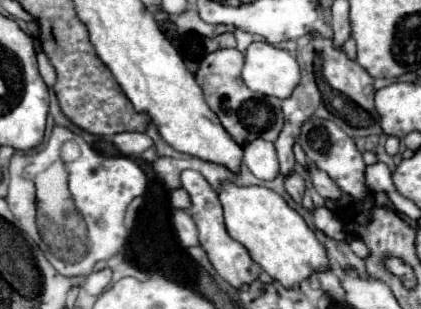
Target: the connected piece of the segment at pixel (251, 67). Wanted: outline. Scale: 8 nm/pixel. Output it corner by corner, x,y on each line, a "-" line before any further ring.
251,43
245,53
243,81
259,95
287,99
301,81
293,53
269,43

